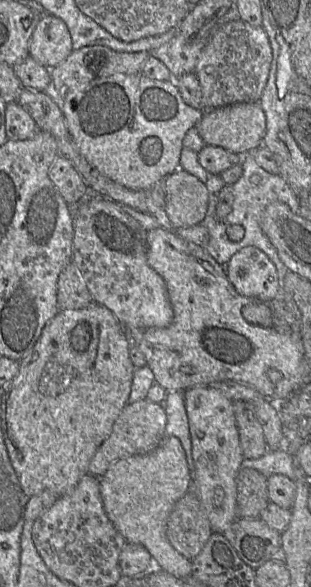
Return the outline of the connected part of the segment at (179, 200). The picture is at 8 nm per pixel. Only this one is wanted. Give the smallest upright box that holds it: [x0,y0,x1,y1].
[163,169,208,229]

